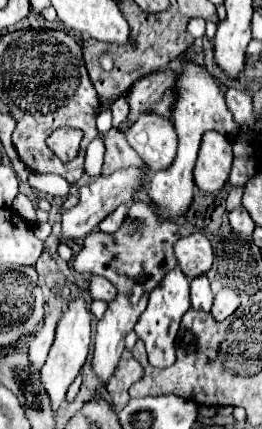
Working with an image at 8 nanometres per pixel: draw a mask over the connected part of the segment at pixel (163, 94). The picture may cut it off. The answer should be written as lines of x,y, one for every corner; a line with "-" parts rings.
156,72
150,76
140,78
134,82
128,102
130,102
130,114
124,124
120,124
120,130
126,128
128,122
134,122
140,112
156,112
160,116
170,118
170,106
172,106
172,88
174,88
174,72

